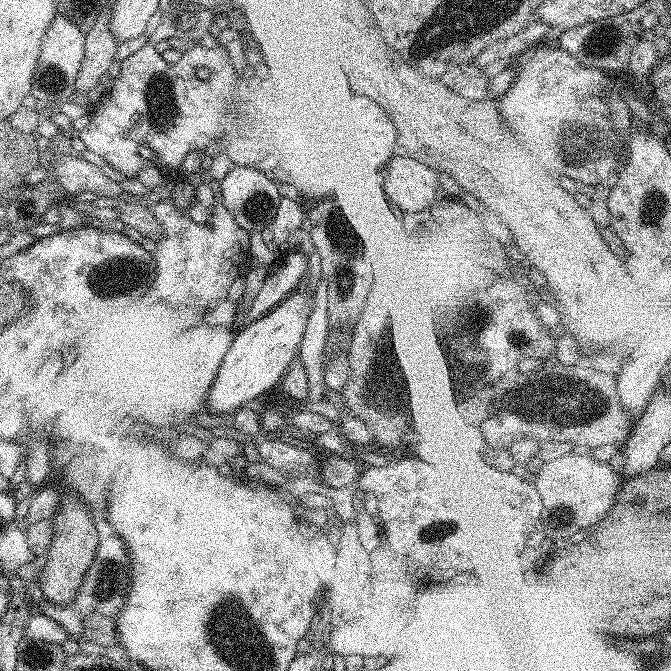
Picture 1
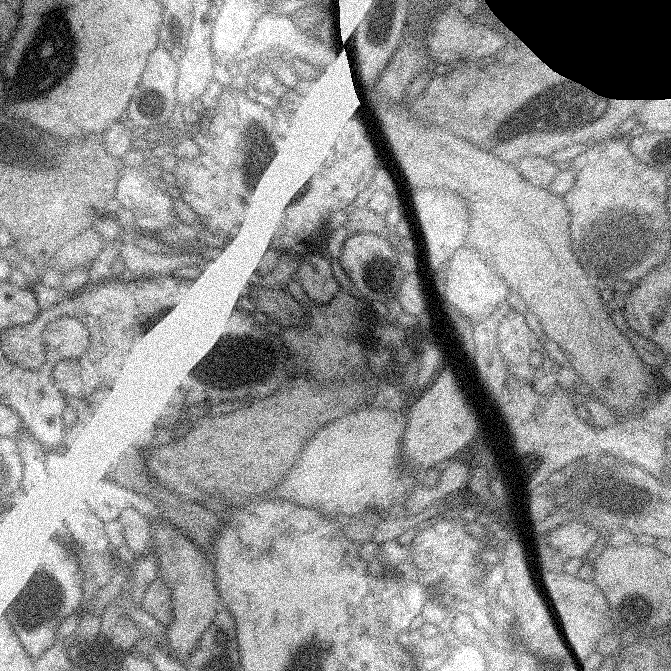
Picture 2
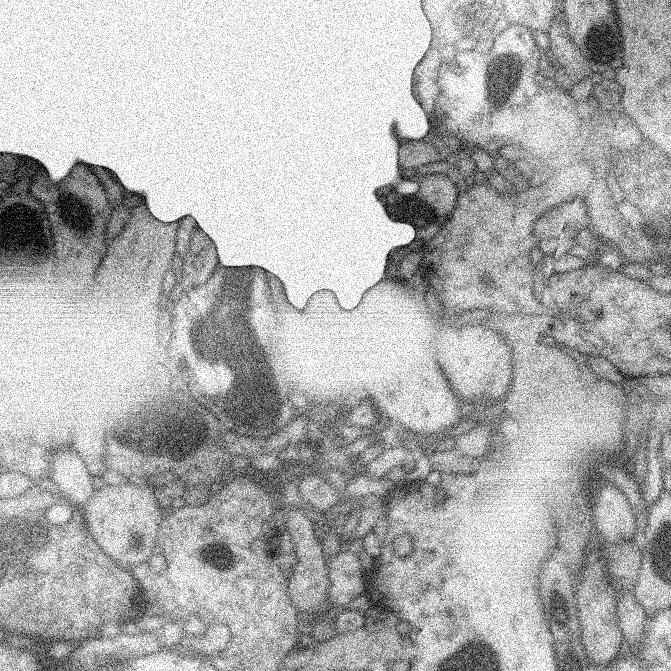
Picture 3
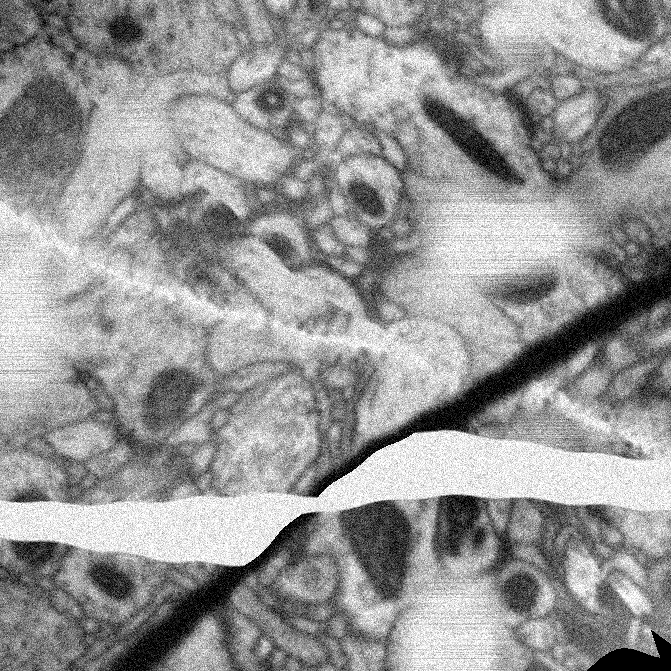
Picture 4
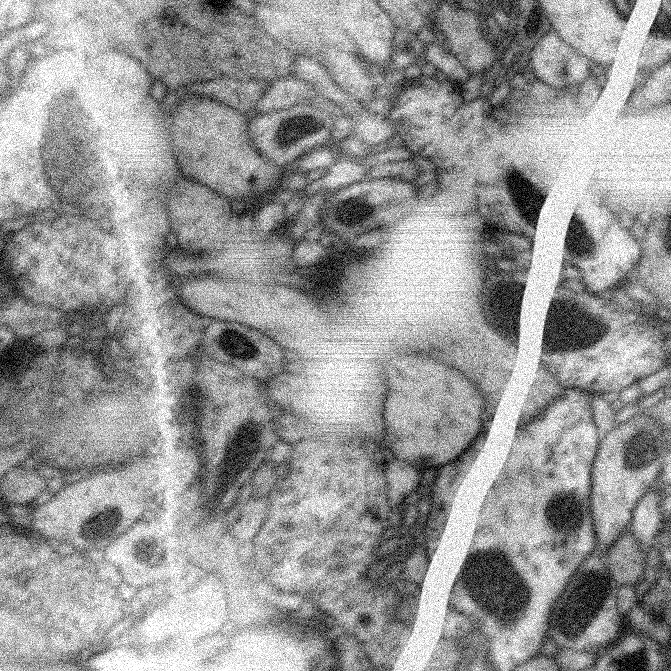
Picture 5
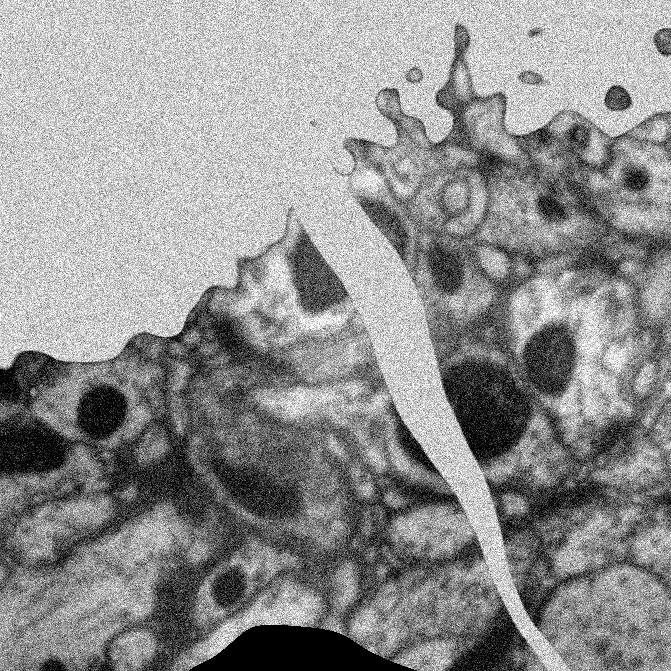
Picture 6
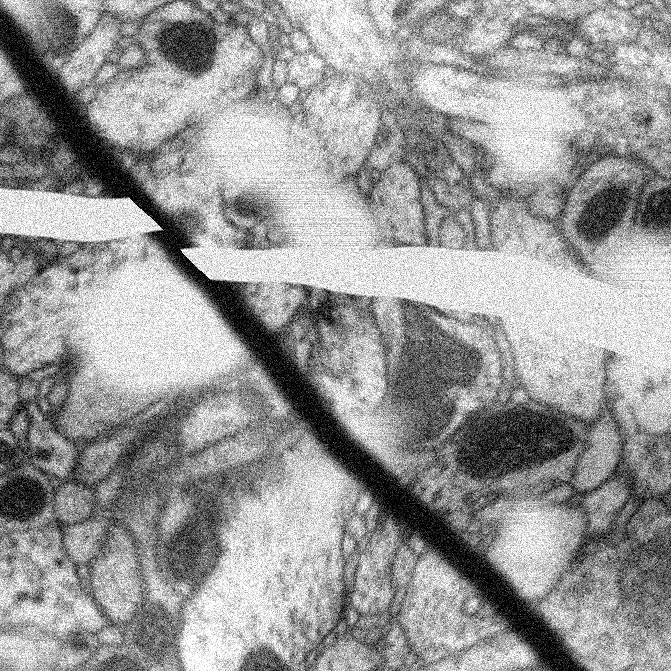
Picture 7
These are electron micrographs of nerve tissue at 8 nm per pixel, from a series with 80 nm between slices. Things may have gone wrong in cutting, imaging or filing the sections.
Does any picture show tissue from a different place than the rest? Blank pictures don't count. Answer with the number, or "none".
6

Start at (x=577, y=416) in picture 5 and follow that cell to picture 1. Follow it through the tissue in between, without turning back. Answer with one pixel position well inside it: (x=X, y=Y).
(x=240, y=600)

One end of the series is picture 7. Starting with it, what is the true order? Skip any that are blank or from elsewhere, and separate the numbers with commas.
7, 3, 1, 2, 4, 5

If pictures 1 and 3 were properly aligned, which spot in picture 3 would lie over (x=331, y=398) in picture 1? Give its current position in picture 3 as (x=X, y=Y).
(x=313, y=417)

